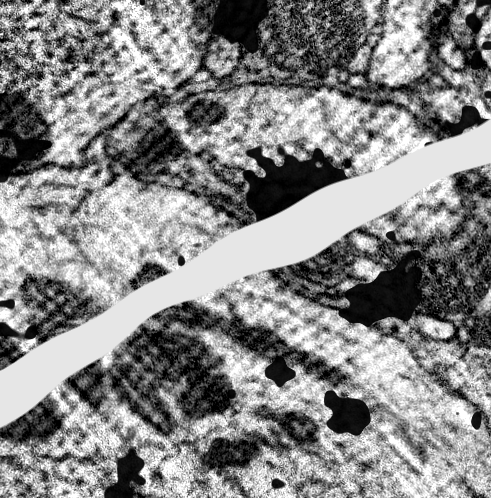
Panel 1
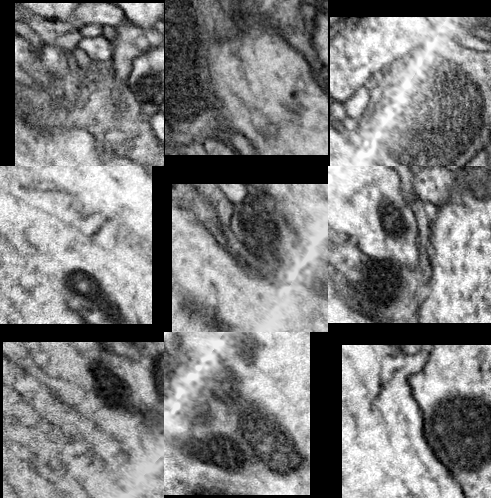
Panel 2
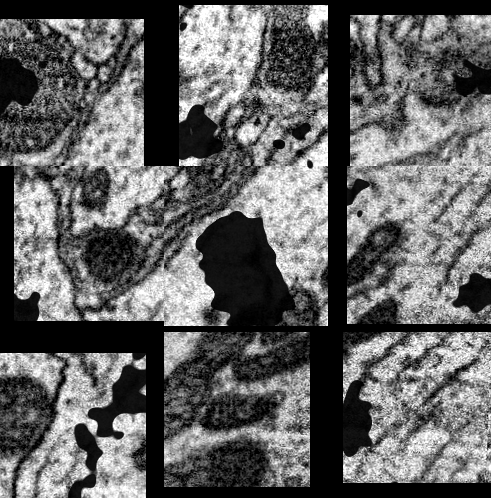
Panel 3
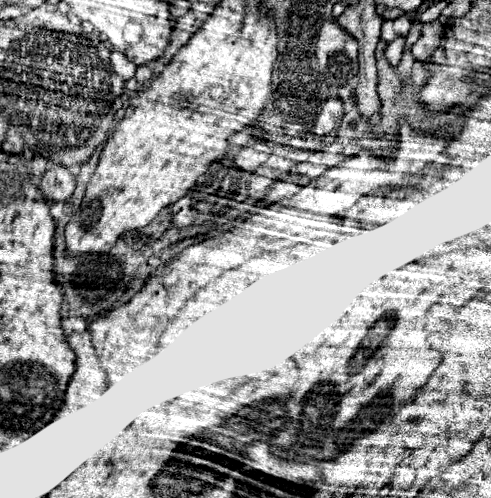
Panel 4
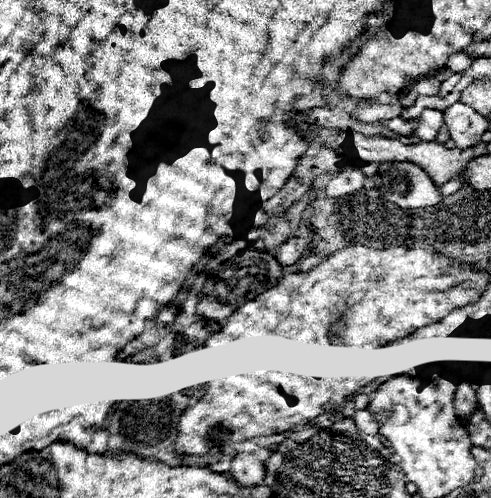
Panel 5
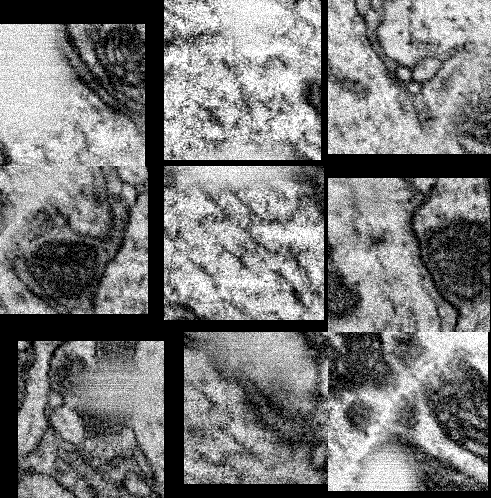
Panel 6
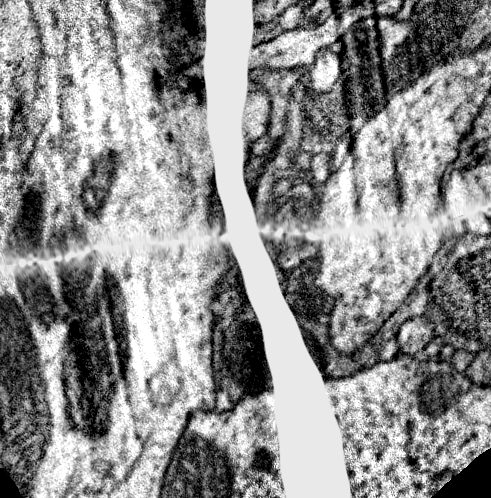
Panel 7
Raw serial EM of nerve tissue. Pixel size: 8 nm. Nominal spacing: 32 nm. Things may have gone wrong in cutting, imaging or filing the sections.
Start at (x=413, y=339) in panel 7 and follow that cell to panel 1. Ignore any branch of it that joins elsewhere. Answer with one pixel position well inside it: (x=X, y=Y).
(x=223, y=56)

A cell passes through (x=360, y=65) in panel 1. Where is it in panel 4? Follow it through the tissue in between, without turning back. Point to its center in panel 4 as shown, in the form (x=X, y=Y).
(x=121, y=65)

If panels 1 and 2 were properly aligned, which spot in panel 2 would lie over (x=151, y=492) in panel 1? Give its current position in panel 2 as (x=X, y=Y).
(x=114, y=467)

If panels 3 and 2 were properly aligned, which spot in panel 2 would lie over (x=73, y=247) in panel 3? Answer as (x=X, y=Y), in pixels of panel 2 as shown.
(x=414, y=272)

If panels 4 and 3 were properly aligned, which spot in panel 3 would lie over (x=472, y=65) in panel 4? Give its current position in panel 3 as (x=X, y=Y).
(x=482, y=46)

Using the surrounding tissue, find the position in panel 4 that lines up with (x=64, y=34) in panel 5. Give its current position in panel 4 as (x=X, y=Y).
(x=452, y=439)

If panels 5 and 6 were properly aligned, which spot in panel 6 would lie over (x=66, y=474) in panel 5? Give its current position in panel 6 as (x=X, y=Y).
(x=449, y=218)

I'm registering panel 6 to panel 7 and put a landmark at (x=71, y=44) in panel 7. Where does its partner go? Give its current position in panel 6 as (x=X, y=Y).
(x=205, y=49)

